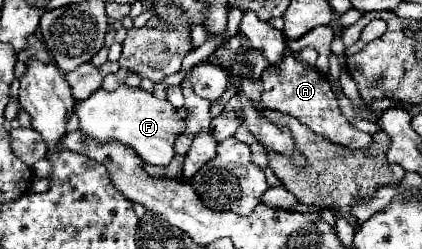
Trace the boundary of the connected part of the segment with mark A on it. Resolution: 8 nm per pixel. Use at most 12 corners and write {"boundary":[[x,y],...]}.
{"boundary":[[287,55],[261,75],[267,109],[349,149],[371,135],[343,117],[327,77]]}

